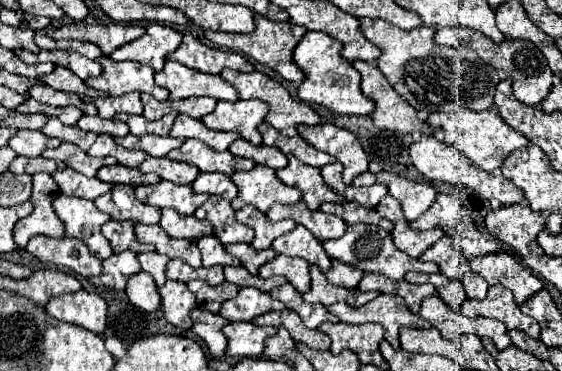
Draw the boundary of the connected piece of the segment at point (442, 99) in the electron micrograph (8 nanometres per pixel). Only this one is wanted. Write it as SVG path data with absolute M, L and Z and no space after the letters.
M361 18L359 28L363 36L381 48L377 68L389 80L399 96L403 96L415 110L427 112L453 112L459 108L487 110L493 108L495 86L499 74L493 66L485 64L471 48L447 48L435 44L433 58L433 28L419 26L415 30L399 30L385 20Z

